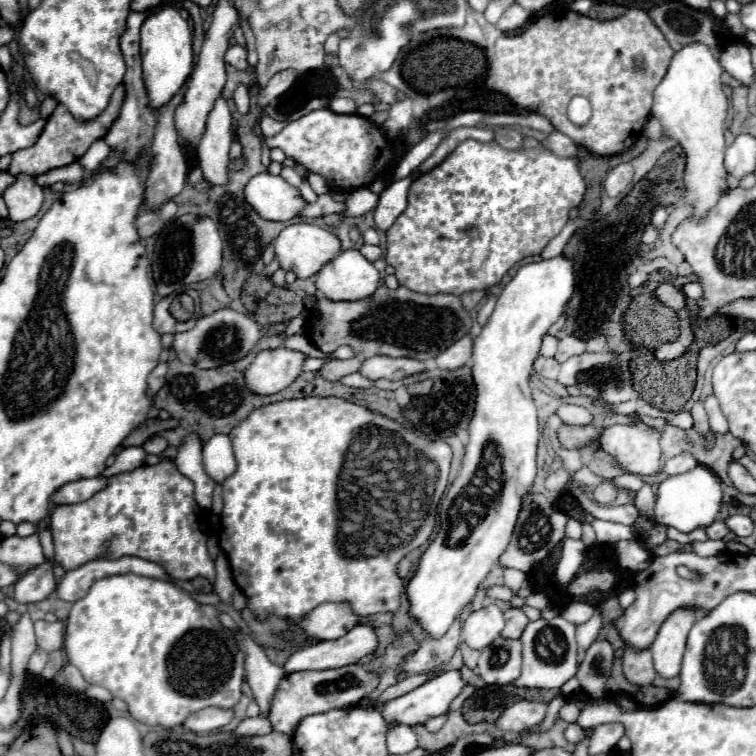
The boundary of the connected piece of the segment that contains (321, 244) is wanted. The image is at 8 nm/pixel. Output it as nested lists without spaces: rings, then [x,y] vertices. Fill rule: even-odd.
[[[298,222],[298,224],[290,224],[286,226],[280,236],[274,242],[276,248],[276,256],[280,260],[280,268],[282,270],[292,270],[298,278],[310,278],[314,276],[326,262],[330,262],[332,258],[336,258],[340,254],[340,240],[328,232],[326,228],[320,228],[316,224],[306,224],[306,222]]]

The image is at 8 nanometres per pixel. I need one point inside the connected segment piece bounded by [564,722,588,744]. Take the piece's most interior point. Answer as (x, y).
(573, 733)

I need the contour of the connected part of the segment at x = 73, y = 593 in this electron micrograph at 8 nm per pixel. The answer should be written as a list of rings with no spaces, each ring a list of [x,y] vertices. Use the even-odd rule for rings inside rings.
[[[122,556],[116,560],[108,558],[96,558],[90,560],[74,570],[66,570],[64,576],[56,584],[56,596],[64,602],[76,602],[88,594],[90,586],[106,576],[118,576],[118,574],[140,574],[140,576],[150,576],[150,578],[168,578],[160,566],[154,562],[144,562],[142,558],[136,556]]]

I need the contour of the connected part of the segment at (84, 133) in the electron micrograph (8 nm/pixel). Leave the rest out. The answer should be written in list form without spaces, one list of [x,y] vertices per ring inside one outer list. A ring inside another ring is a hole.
[[[116,86],[112,98],[110,98],[110,104],[108,108],[94,120],[90,122],[78,122],[72,118],[72,114],[68,114],[66,106],[64,104],[58,104],[56,110],[52,112],[52,116],[48,118],[42,134],[38,136],[36,144],[30,146],[30,148],[24,148],[24,150],[18,150],[12,154],[12,164],[8,168],[10,174],[20,174],[20,172],[26,172],[30,176],[38,176],[38,174],[46,174],[48,170],[54,170],[54,168],[60,168],[60,166],[66,166],[66,164],[72,164],[76,162],[88,148],[92,142],[100,140],[106,136],[106,132],[110,130],[112,122],[118,118],[120,114],[120,108],[122,108],[122,102],[124,102],[124,96],[126,96],[126,90],[124,86]]]

